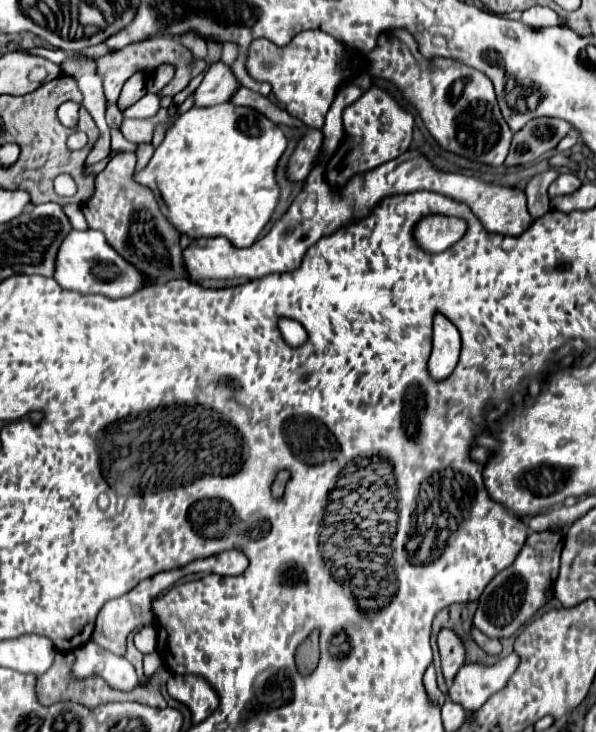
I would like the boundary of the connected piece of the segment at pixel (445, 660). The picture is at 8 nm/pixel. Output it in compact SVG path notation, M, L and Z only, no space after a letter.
M441 629L437 637L439 655L441 655L441 667L447 685L451 685L455 673L463 667L465 661L465 643L463 637L453 629Z

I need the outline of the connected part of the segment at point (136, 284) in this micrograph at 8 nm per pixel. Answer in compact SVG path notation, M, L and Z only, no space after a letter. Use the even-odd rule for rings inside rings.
M71 231L63 241L55 267L55 281L69 291L99 293L109 299L129 297L147 285L147 277L123 259L101 231Z

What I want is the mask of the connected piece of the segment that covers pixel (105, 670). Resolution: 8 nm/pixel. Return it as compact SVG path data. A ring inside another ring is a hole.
M93 641L75 649L75 661L71 673L75 679L87 679L91 675L99 675L113 689L119 691L131 691L139 683L135 667L125 657L113 655L103 647L95 645Z

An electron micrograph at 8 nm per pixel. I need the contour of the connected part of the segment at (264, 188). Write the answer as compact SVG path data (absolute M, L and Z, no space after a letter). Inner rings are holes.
M223 103L223 105L213 105L213 107L191 107L189 111L185 111L179 117L179 121L171 129L167 129L165 139L155 149L155 155L149 161L149 165L141 173L135 173L135 181L153 189L155 195L159 191L163 213L181 233L187 233L189 237L217 237L217 235L221 235L221 237L227 237L235 247L249 247L249 245L253 245L257 235L263 231L263 227L269 223L271 213L275 211L275 207L279 203L279 185L277 185L275 175L277 175L277 163L283 157L285 149L287 149L287 137L283 135L283 131L271 119L267 119L263 113L259 113L251 107L239 107L239 105L233 105L233 103Z

